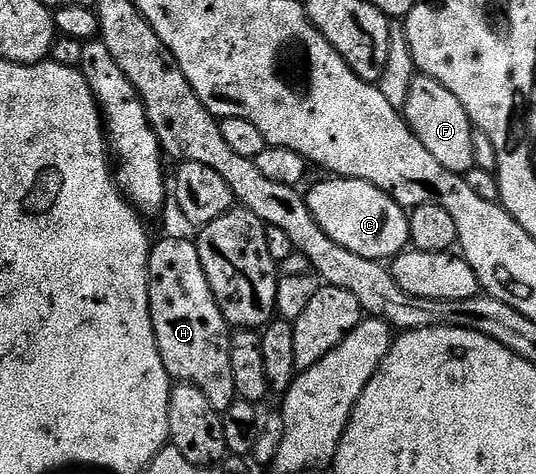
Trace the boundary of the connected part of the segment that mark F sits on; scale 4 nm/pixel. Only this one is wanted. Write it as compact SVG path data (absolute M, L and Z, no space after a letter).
M428 77L416 78L411 84L411 92L407 98L405 118L421 145L425 145L425 149L429 149L429 153L433 153L433 157L437 157L439 164L452 176L463 177L476 166L477 132L461 101L457 101L457 97L453 97L453 93L445 89L445 85Z

